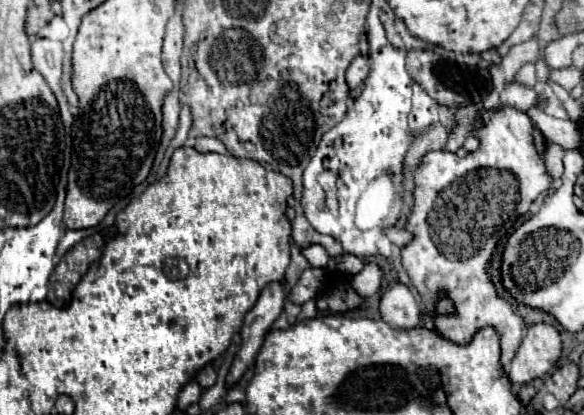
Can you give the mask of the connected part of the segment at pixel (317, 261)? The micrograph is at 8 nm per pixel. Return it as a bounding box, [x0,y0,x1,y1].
[303,245,329,267]

